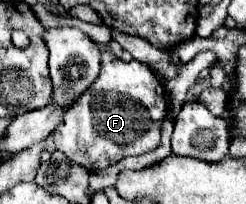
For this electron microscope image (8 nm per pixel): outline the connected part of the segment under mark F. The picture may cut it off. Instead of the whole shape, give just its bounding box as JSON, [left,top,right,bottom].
[54,51,166,173]

